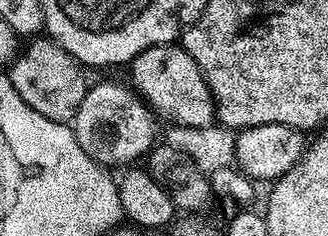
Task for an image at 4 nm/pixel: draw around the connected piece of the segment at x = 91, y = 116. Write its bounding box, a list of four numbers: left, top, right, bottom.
[71,84,154,166]

